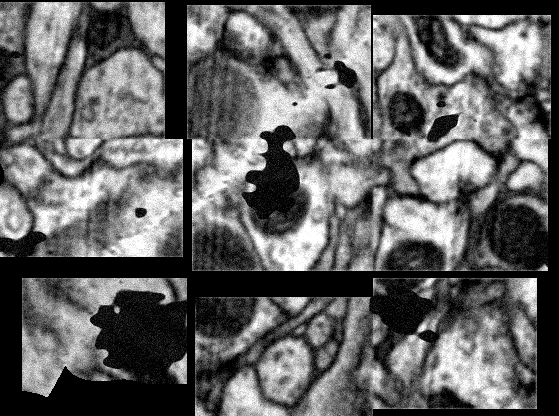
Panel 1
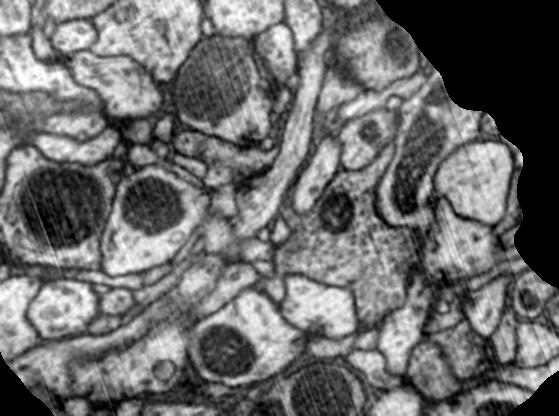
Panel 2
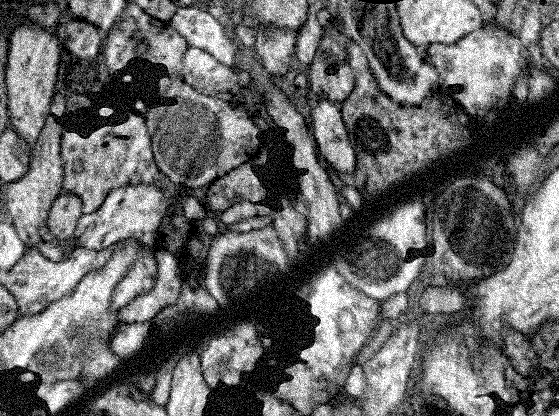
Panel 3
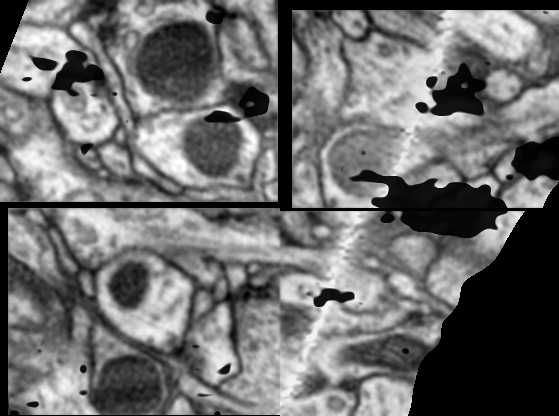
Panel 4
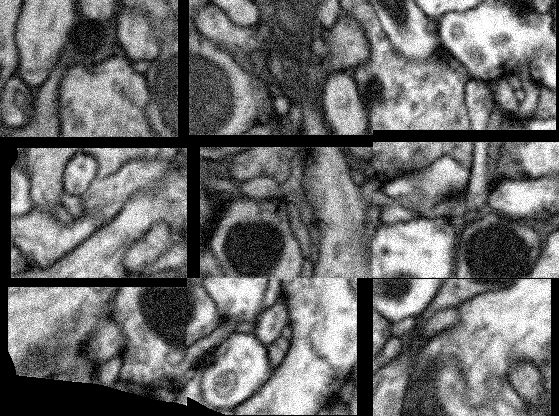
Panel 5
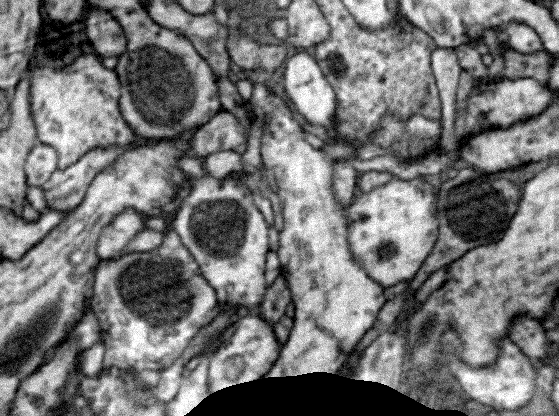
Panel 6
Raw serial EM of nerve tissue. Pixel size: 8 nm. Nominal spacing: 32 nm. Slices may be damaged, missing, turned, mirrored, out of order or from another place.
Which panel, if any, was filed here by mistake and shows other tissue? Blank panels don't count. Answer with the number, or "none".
none

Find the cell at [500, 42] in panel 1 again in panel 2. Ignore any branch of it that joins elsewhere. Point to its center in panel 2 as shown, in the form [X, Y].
[454, 248]

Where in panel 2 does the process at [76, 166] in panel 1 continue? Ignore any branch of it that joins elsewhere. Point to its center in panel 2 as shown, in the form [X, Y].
[41, 46]

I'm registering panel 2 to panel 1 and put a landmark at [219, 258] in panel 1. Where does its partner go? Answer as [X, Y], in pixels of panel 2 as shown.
[75, 201]

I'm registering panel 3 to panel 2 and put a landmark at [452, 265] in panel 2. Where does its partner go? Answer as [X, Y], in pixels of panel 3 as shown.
[491, 91]

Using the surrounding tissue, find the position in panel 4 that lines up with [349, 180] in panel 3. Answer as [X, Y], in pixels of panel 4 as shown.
[275, 283]

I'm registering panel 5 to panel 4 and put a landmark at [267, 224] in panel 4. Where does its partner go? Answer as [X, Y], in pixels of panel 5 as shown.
[311, 179]

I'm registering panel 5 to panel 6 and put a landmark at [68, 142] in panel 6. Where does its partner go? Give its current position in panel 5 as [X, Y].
[109, 154]

